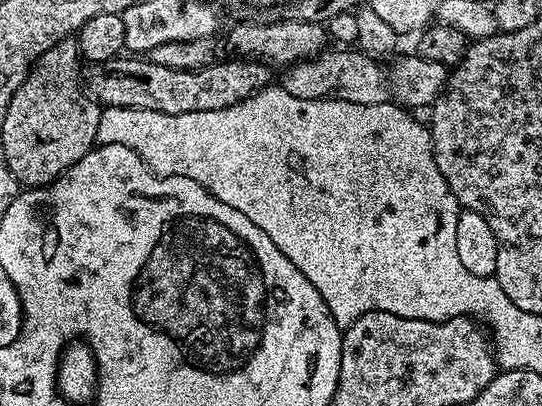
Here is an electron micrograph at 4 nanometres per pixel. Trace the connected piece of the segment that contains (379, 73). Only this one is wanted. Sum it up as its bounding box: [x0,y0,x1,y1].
[283,48,391,105]

